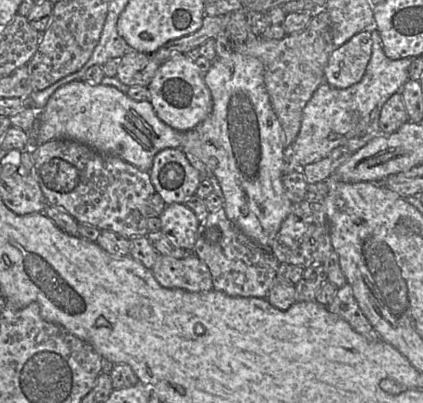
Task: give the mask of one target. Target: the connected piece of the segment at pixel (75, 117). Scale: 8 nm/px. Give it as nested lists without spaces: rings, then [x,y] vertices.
[[[76,80],[58,88],[39,112],[36,144],[71,139],[107,155],[116,156],[143,172],[150,171],[155,155],[166,148],[182,148],[183,132],[165,124],[149,101],[135,101],[113,86]]]

